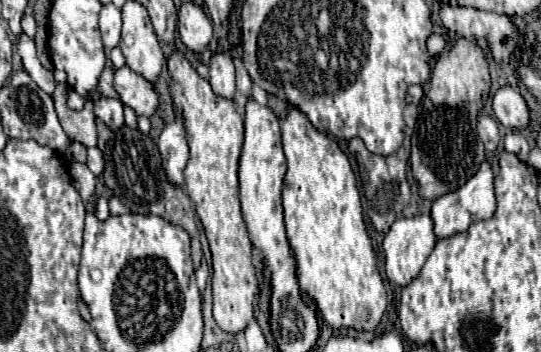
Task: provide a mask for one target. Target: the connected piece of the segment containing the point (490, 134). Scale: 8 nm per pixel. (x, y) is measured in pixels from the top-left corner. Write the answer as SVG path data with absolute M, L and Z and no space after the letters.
M479 115L479 125L477 125L477 133L487 149L487 153L495 151L497 145L501 143L501 135L499 135L499 127L497 127L497 121L487 117L487 115Z

